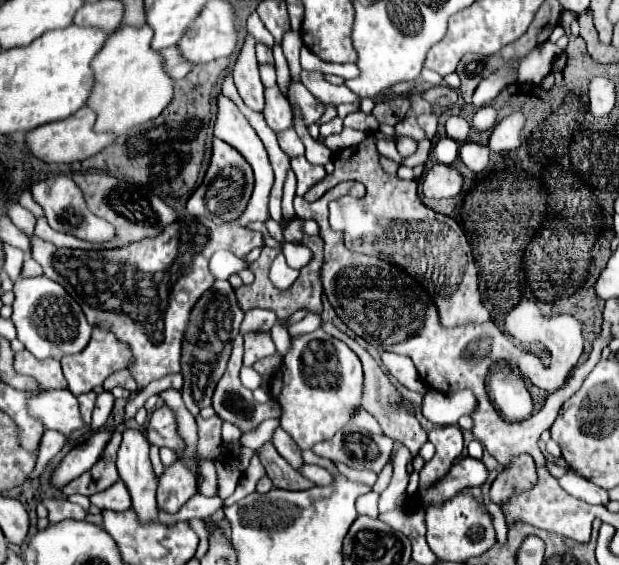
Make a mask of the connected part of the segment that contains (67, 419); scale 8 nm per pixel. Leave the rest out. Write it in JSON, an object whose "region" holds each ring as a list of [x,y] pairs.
{"region":[[[44,390],[28,398],[28,412],[44,424],[44,428],[70,434],[72,430],[82,428],[82,418],[78,410],[76,396],[66,390]]]}

